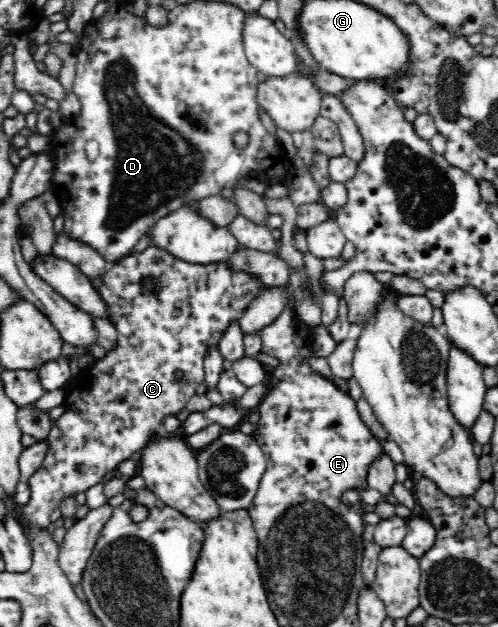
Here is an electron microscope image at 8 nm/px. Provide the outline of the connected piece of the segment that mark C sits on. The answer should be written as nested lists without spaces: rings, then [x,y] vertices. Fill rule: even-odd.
[[[151,245],[140,253],[129,254],[109,265],[98,291],[108,306],[110,321],[117,333],[117,346],[91,366],[82,369],[65,389],[65,413],[55,420],[51,428],[47,440],[49,451],[41,468],[27,479],[30,499],[23,506],[25,525],[48,529],[50,524],[60,524],[63,519],[60,513],[63,497],[75,497],[79,492],[85,492],[118,464],[145,449],[158,434],[164,418],[176,417],[181,413],[196,394],[199,384],[205,381],[204,358],[207,349],[218,344],[229,323],[237,322],[257,295],[261,292],[276,293],[276,288],[265,286],[257,277],[242,271],[231,271],[227,262],[191,264]],[[147,276],[156,280],[154,293],[139,289],[141,280]]]

